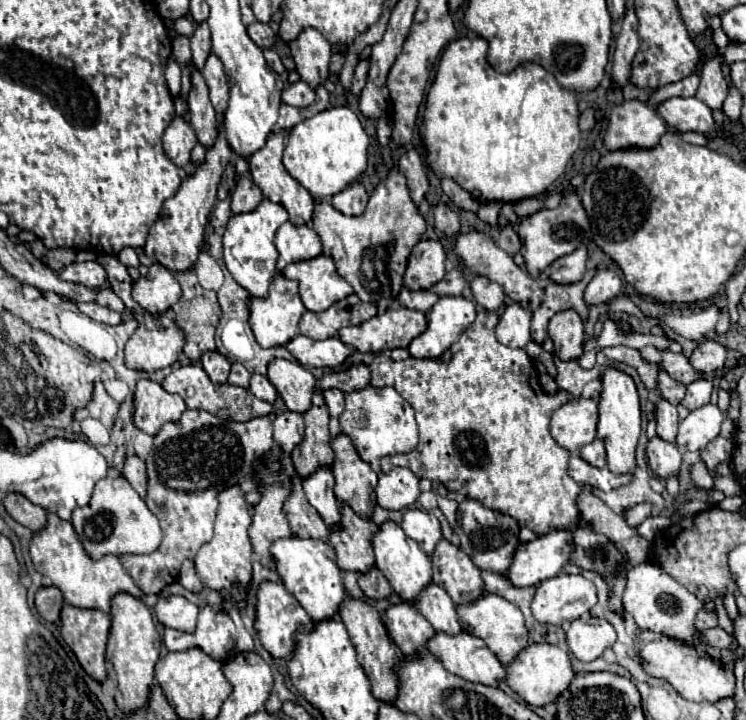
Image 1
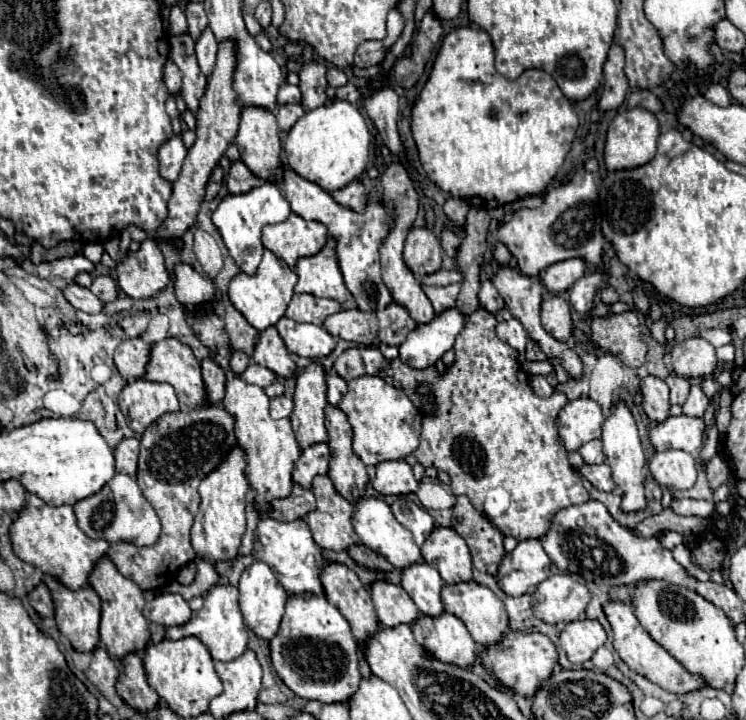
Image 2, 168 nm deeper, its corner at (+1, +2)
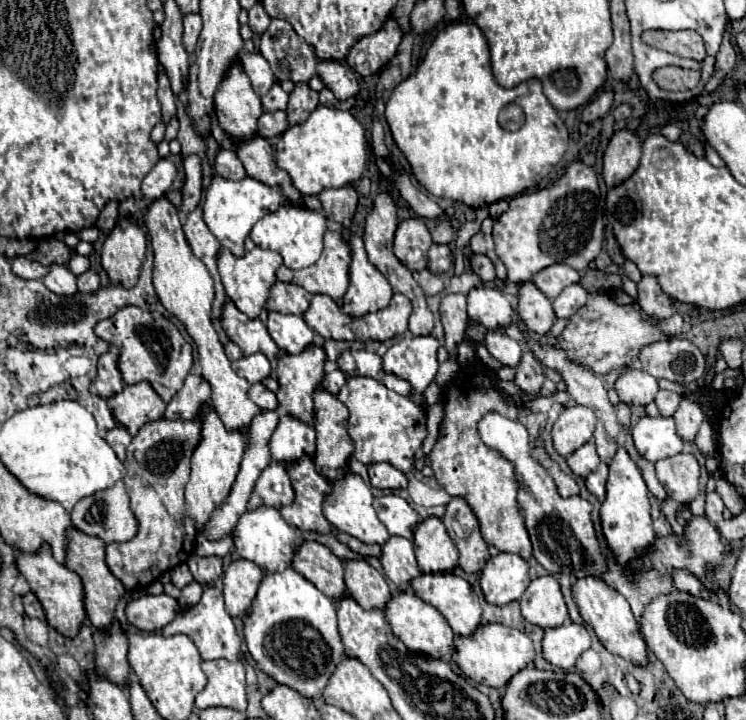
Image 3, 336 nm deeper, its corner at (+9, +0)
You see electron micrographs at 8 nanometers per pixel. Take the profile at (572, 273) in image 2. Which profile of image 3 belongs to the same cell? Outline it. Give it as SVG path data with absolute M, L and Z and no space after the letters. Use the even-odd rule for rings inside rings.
M551 265L549 269L541 269L541 273L533 275L533 283L549 297L555 299L565 287L579 283L581 275L569 265Z

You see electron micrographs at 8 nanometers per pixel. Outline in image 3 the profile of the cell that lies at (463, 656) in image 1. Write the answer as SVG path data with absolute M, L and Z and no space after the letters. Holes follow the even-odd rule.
M413 591L393 595L393 599L387 603L385 617L387 617L393 633L407 645L407 649L419 651L419 653L425 653L425 655L437 657L437 659L449 659L449 655L455 653L455 645L453 645L455 633L453 633L451 625L445 621L445 617L433 605L421 601Z

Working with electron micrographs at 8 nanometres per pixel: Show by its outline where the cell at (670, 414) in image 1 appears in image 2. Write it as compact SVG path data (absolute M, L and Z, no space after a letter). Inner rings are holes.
M647 375L641 379L641 395L643 395L643 409L647 417L655 423L661 423L669 417L669 387L663 379Z

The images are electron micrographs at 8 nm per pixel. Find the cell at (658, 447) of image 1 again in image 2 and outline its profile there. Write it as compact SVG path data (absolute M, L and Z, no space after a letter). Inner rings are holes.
M679 449L655 453L649 461L649 469L655 481L667 489L691 489L697 479L695 457Z

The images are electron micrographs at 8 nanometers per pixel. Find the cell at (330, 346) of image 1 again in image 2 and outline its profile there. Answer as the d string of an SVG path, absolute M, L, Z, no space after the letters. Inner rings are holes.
M281 317L275 327L287 349L299 357L319 359L329 355L335 347L335 339L321 325L297 323L293 319Z

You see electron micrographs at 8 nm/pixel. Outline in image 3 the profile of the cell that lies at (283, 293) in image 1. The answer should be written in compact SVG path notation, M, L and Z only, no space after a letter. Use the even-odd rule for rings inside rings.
M251 239L245 241L245 257L233 257L227 249L221 249L221 255L217 259L219 265L219 275L225 287L227 297L237 305L237 309L241 313L245 313L247 317L259 317L261 309L265 309L267 299L269 299L269 289L273 287L275 279L275 271L281 265L281 255L269 249L261 249L257 247Z

